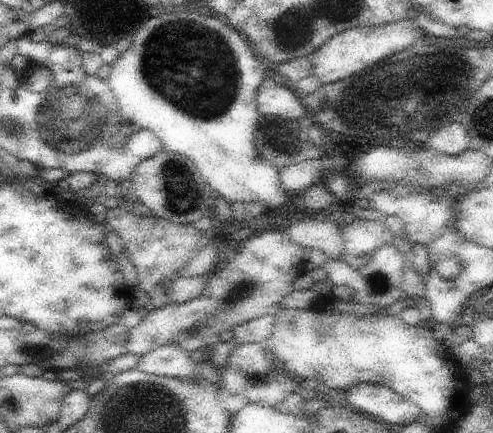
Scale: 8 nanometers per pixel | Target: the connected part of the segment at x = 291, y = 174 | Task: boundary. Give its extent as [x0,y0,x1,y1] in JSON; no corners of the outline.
[278,158,322,193]

